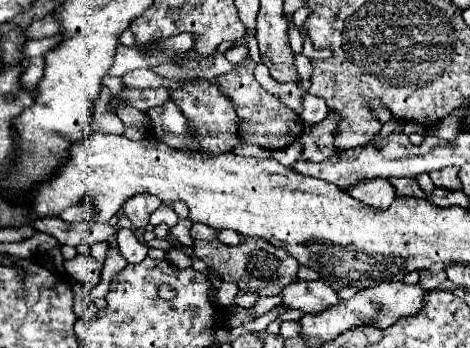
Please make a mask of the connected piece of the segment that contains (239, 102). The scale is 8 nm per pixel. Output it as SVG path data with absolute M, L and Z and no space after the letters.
M248 55L242 63L234 65L232 73L226 73L226 75L218 75L214 77L212 81L216 81L216 85L220 85L220 93L224 93L234 109L236 109L236 115L242 119L242 129L244 129L244 137L248 143L252 145L260 145L264 149L284 149L288 145L292 145L298 135L302 135L302 121L300 117L288 109L284 103L280 103L278 97L270 95L254 77L254 69L258 67L260 63L254 63L252 57Z

